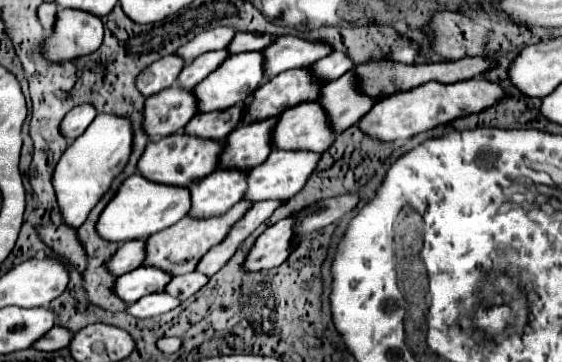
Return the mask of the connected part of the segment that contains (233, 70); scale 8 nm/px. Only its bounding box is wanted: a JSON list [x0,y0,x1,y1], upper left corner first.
[194,52,264,112]

